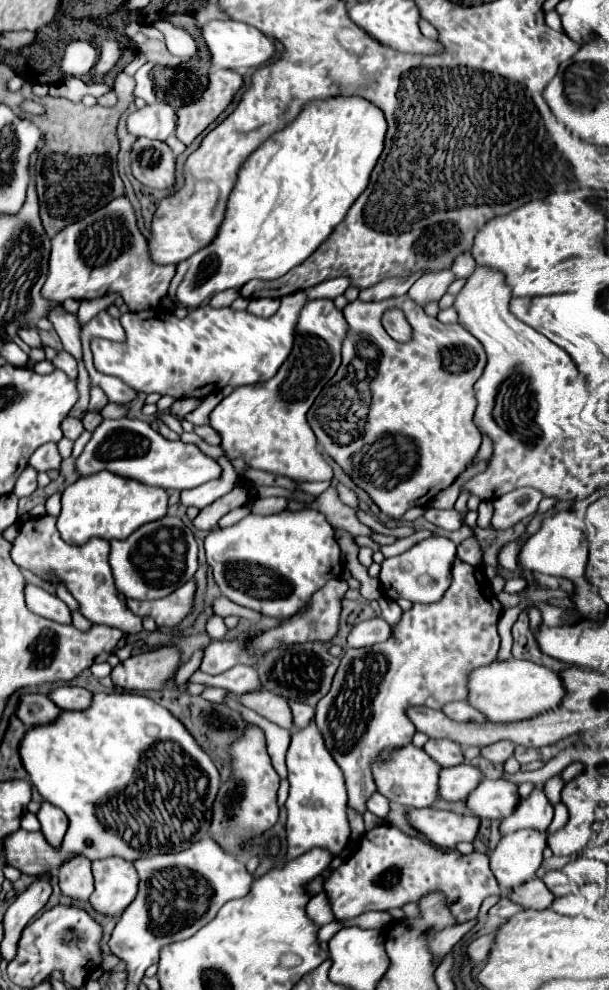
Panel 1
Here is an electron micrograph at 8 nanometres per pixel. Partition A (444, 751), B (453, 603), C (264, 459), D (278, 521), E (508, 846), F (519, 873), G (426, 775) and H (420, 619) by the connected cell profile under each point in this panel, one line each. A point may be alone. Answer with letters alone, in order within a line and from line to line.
A
B H
C
D
E F
G

